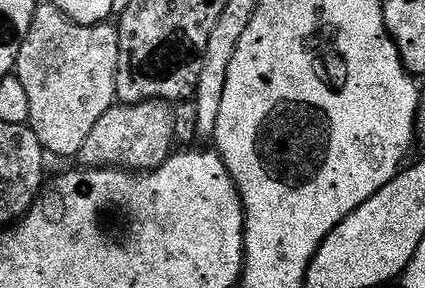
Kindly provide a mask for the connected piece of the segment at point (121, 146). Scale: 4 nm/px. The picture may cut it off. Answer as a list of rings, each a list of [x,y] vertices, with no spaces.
[[[146,101],[136,105],[117,103],[93,126],[77,158],[80,166],[89,169],[130,169],[150,171],[161,167],[176,144],[173,131],[175,110],[165,101]]]

